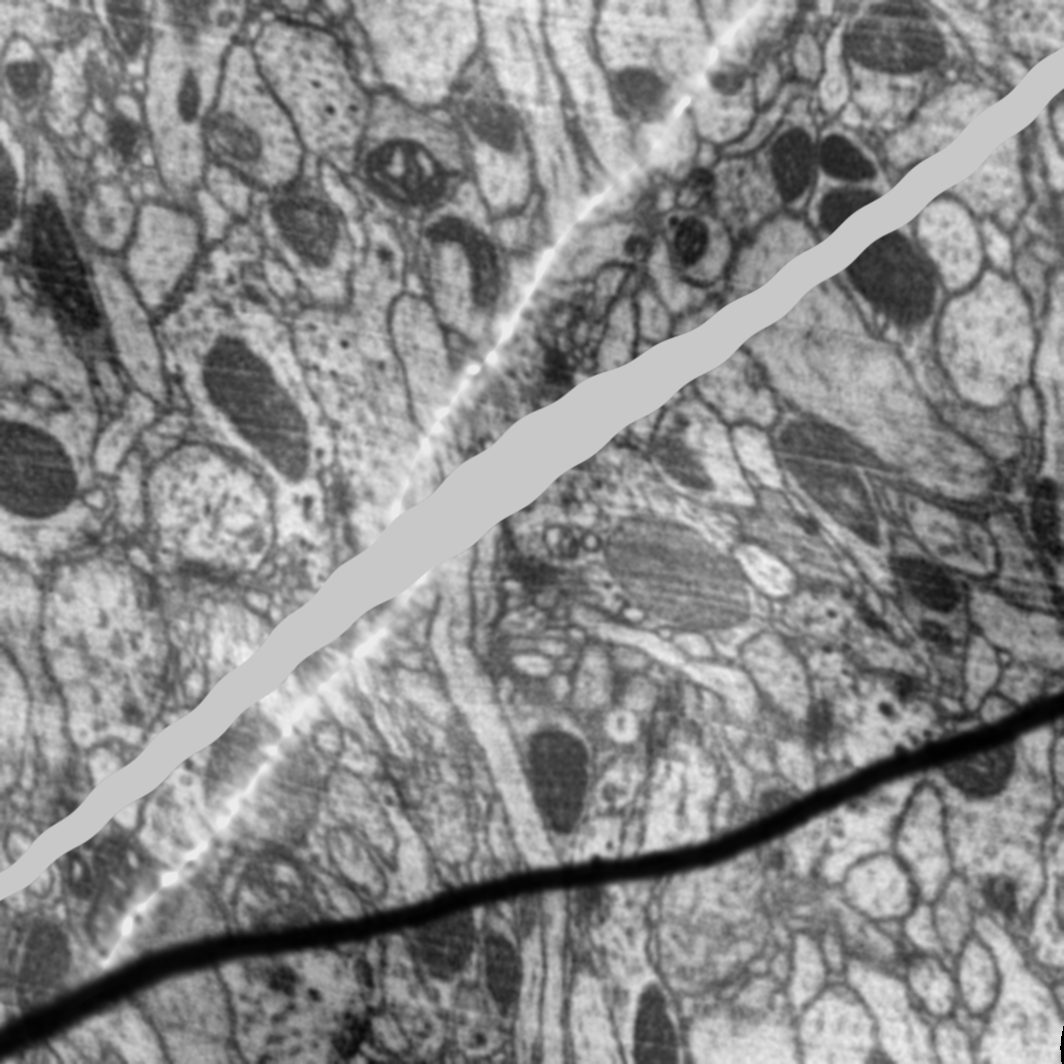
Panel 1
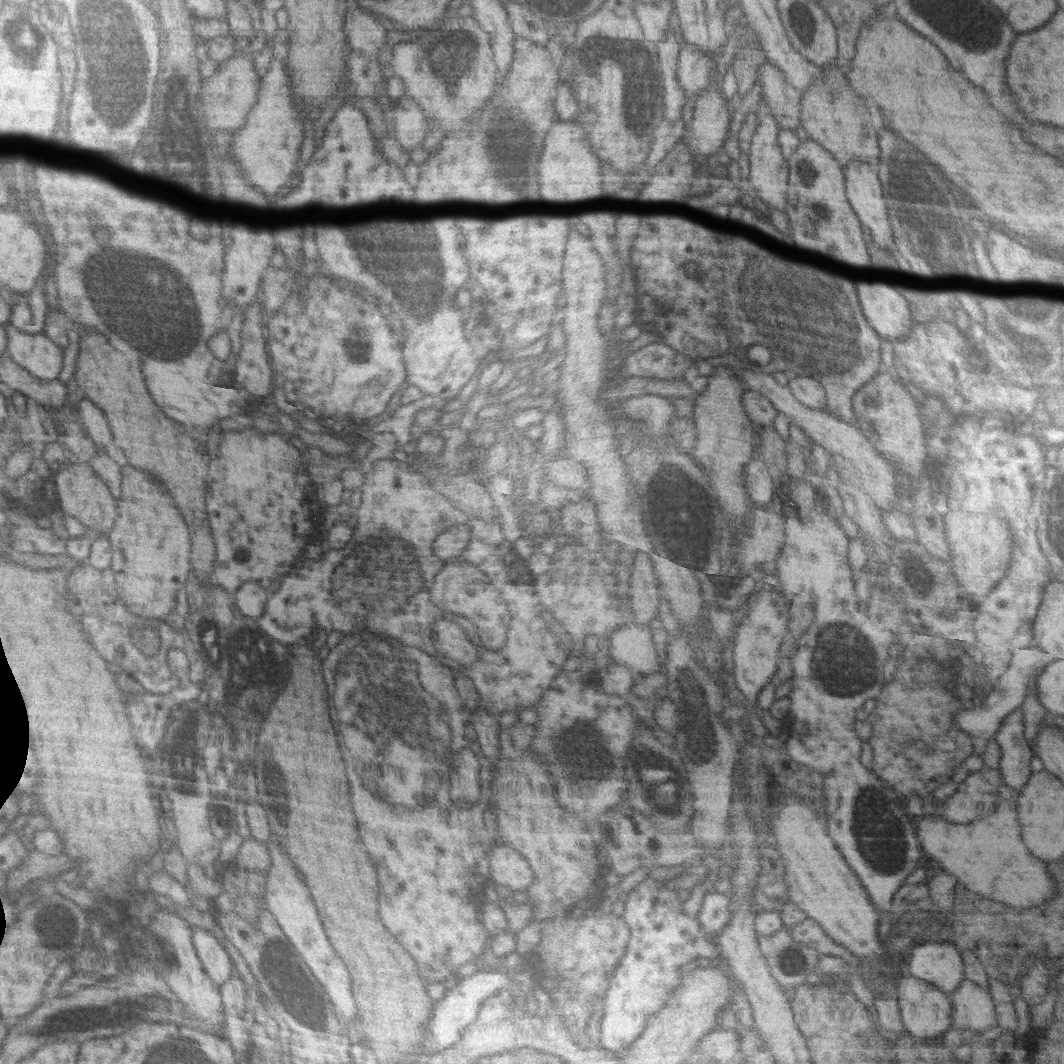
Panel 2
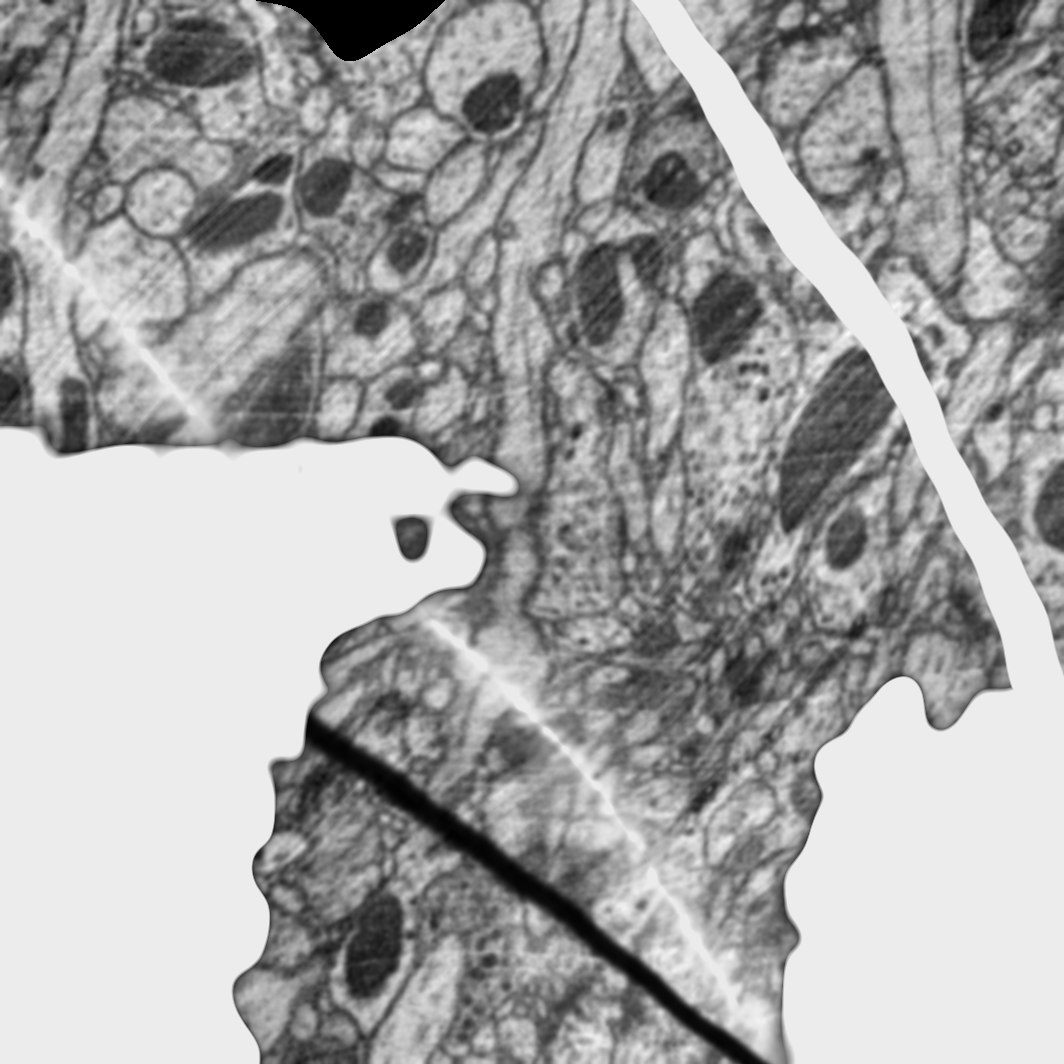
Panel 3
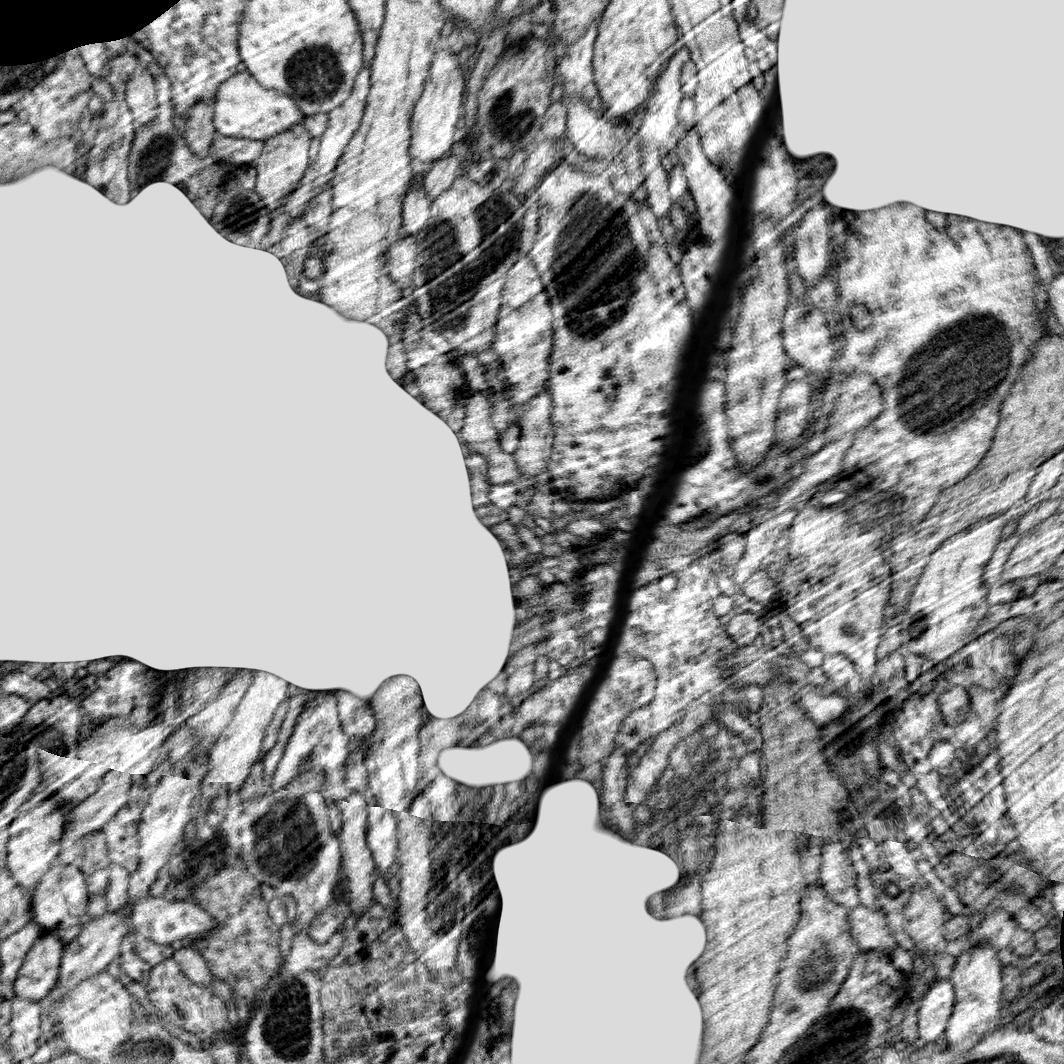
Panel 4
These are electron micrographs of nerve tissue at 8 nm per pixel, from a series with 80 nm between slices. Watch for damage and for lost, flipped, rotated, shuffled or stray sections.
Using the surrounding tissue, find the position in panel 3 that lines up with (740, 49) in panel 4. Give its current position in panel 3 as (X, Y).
(960, 162)

